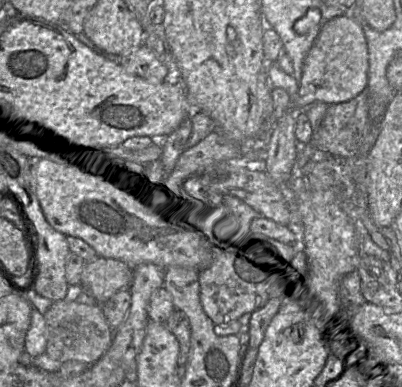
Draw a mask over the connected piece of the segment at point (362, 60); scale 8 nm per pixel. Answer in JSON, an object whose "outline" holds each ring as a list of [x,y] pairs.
{"outline":[[[337,16],[327,21],[308,51],[299,89],[291,97],[291,107],[303,109],[313,103],[336,104],[352,100],[368,85],[368,50],[358,22],[351,16]]]}

